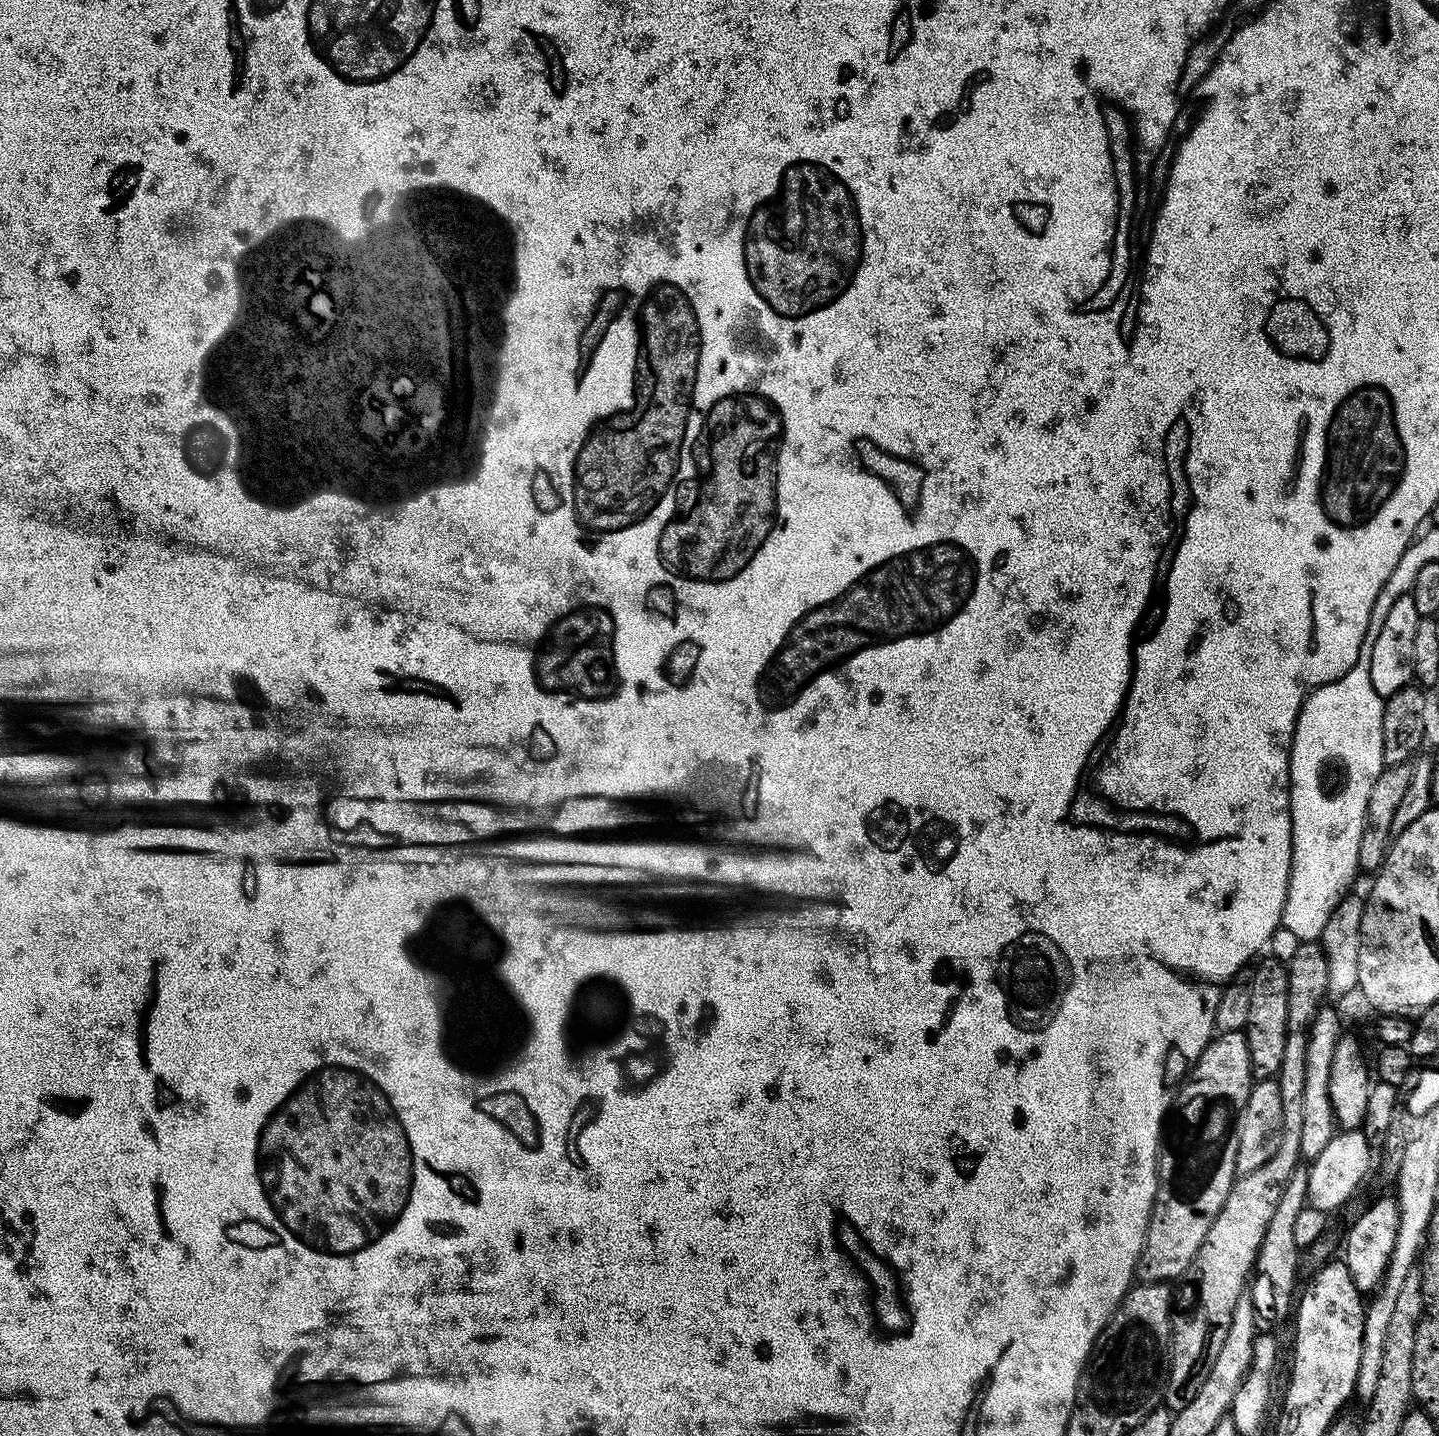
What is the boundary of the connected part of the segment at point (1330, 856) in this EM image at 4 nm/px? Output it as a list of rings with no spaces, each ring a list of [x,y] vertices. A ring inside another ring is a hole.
[[[1361,662],[1350,666],[1350,670],[1342,678],[1338,678],[1329,684],[1323,684],[1321,688],[1314,688],[1304,698],[1304,705],[1300,707],[1300,713],[1296,719],[1296,729],[1292,735],[1292,753],[1290,754],[1290,802],[1292,803],[1292,873],[1288,879],[1288,900],[1284,903],[1284,913],[1280,919],[1281,925],[1295,934],[1301,942],[1316,942],[1321,939],[1326,922],[1331,918],[1331,912],[1338,906],[1344,896],[1349,895],[1352,879],[1360,868],[1358,850],[1362,842],[1362,834],[1368,819],[1368,803],[1370,802],[1370,790],[1374,790],[1374,782],[1384,773],[1386,767],[1384,755],[1382,754],[1382,714],[1384,713],[1385,697],[1374,690],[1374,682],[1370,682],[1370,666]],[[1336,763],[1338,767],[1344,768],[1346,782],[1338,794],[1338,803],[1328,798],[1324,792],[1324,771],[1328,764]]]

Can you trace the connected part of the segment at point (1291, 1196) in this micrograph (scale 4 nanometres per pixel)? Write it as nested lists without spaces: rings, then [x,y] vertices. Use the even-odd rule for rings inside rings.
[[[1301,1166],[1294,1170],[1290,1176],[1290,1182],[1286,1184],[1286,1190],[1282,1192],[1282,1198],[1278,1198],[1278,1206],[1274,1210],[1274,1218],[1270,1218],[1270,1226],[1266,1226],[1266,1234],[1262,1238],[1260,1252],[1256,1255],[1256,1267],[1250,1280],[1250,1299],[1257,1317],[1261,1321],[1269,1320],[1276,1324],[1293,1315],[1294,1305],[1298,1300],[1298,1288],[1296,1292],[1296,1275],[1300,1272],[1300,1260],[1302,1264],[1302,1250],[1298,1242],[1294,1242],[1294,1226],[1298,1214],[1307,1205],[1307,1167]]]

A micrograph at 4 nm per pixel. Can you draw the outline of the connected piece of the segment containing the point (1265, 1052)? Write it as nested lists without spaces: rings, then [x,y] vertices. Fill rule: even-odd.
[[[1267,958],[1256,969],[1251,969],[1252,985],[1250,986],[1250,1018],[1246,1035],[1250,1046],[1250,1062],[1252,1074],[1256,1080],[1271,1080],[1280,1074],[1282,1066],[1282,1054],[1286,1051],[1286,998],[1288,997],[1288,969],[1285,961],[1275,958]]]

